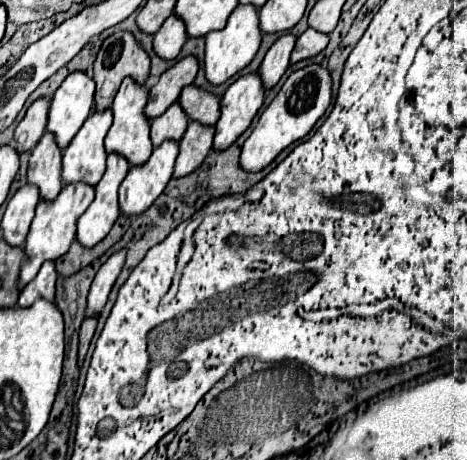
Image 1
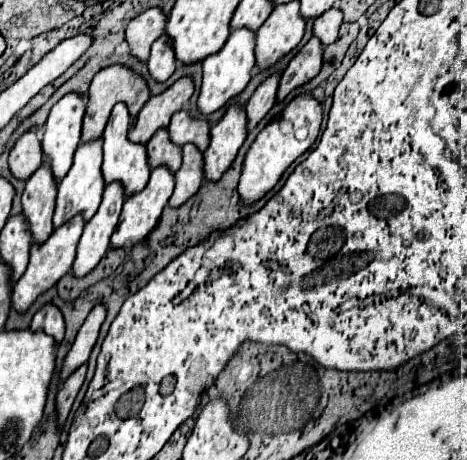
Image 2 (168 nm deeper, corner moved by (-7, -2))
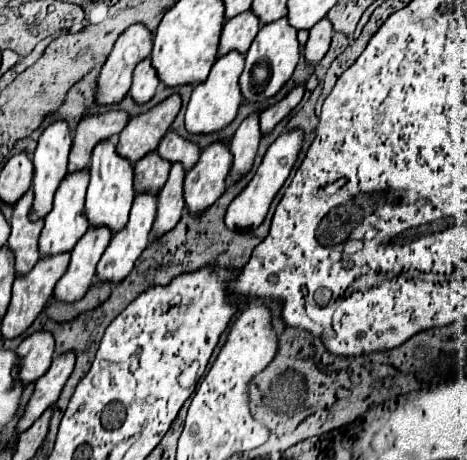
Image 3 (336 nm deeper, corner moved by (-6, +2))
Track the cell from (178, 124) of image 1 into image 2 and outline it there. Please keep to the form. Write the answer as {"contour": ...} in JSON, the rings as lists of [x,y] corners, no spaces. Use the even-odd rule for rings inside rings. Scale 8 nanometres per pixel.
{"contour":[[[158,130],[150,142],[146,144],[146,152],[148,152],[148,166],[150,170],[158,168],[158,166],[166,166],[170,172],[178,172],[180,168],[180,160],[182,160],[182,150],[180,146],[176,148],[176,144],[172,144],[168,140],[168,132],[166,130]]]}

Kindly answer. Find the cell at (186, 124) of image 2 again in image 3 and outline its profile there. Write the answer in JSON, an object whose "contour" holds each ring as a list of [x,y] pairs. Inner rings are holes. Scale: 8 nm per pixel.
{"contour":[[[169,130],[163,140],[157,146],[159,156],[171,160],[171,162],[181,162],[185,166],[185,170],[189,170],[197,160],[199,160],[199,146],[197,142],[191,142],[183,136],[179,136],[175,130]]]}

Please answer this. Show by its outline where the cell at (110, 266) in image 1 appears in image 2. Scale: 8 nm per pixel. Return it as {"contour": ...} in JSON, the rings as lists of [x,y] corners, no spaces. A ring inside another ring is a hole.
{"contour":[[[98,304],[88,314],[88,318],[86,318],[84,326],[80,328],[80,332],[78,332],[78,336],[76,336],[70,352],[64,358],[64,366],[60,370],[60,382],[64,382],[72,372],[76,372],[82,364],[88,362],[88,356],[90,356],[90,352],[92,352],[92,348],[96,344],[98,330],[100,330],[104,318],[106,318],[106,310],[104,310],[102,304]]]}

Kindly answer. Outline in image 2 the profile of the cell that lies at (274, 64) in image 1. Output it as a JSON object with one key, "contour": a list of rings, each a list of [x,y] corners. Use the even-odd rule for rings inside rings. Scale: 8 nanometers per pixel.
{"contour":[[[274,74],[270,78],[266,78],[258,90],[252,94],[252,98],[246,104],[246,118],[248,118],[248,132],[254,130],[258,126],[258,122],[270,112],[270,108],[276,102],[276,90],[278,90],[278,82],[280,76]]]}

